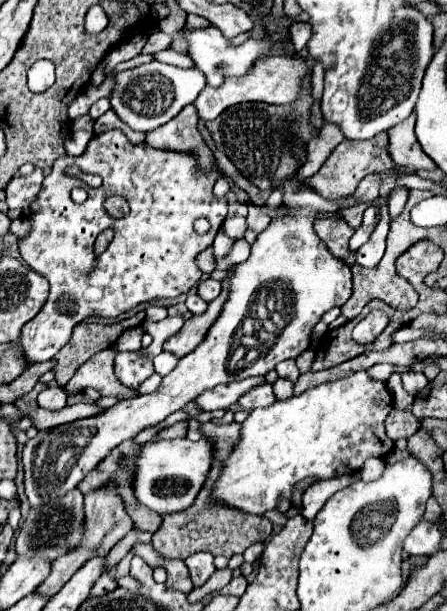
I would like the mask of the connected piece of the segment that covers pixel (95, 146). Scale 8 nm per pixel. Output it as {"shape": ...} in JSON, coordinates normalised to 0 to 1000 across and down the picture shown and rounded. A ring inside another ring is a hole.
{"shape":[[[268,211],[210,221],[197,234],[197,244],[179,257],[130,257],[116,270],[116,283],[98,290],[94,309],[67,336],[67,381],[40,391],[40,408],[49,424],[67,440],[94,447],[112,463],[112,483],[89,512],[72,522],[72,529],[54,532],[45,548],[45,565],[67,594],[116,588],[157,555],[161,538],[188,525],[192,519],[264,519],[268,512],[291,509],[313,496],[340,496],[349,489],[389,489],[407,480],[421,480],[452,453],[452,444],[438,434],[438,421],[447,411],[474,401],[492,368],[510,349],[510,322],[483,322],[474,316],[483,293],[492,290],[488,277],[465,283],[443,283],[443,254],[430,247],[376,247],[345,244],[327,234],[295,237]],[[148,270],[179,270],[188,283],[224,286],[228,303],[219,309],[197,306],[188,296],[143,286]],[[166,306],[188,306],[197,313],[197,326],[183,336],[170,336],[157,326],[157,313]],[[242,319],[268,319],[291,332],[286,352],[268,358],[251,358],[228,332]],[[443,355],[461,355],[470,362],[470,378],[461,385],[443,385],[434,378],[434,362]],[[233,375],[255,375],[255,391],[242,408],[215,421],[210,394],[219,381]]]}

